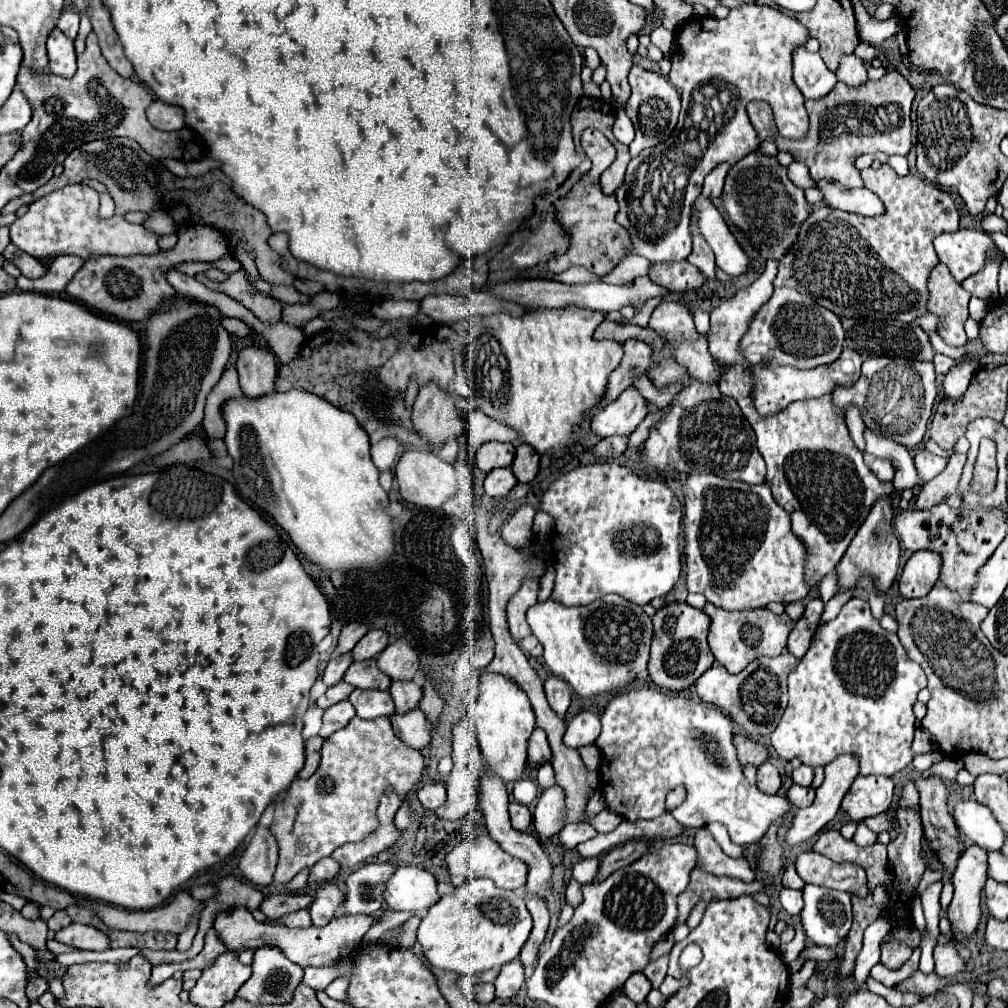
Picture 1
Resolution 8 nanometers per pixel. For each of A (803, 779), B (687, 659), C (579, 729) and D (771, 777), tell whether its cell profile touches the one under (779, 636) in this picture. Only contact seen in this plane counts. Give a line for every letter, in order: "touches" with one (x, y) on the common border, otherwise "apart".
A: apart
B: touches (707, 634)
C: apart
D: apart

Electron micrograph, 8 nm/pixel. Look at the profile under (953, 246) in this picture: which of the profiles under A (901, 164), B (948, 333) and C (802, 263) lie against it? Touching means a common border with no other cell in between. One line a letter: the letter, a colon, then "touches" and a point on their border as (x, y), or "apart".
A: apart
B: touches (949, 272)
C: touches (938, 235)

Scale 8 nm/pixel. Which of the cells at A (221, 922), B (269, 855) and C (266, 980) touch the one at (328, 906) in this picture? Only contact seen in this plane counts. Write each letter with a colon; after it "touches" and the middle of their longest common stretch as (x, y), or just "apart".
A: touches (328, 923)
B: apart
C: apart

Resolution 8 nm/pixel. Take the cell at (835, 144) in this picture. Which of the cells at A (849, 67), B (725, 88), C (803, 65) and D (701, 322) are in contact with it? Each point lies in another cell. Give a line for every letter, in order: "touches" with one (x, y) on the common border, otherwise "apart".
A: touches (851, 86)
B: touches (774, 120)
C: touches (822, 97)
D: apart

